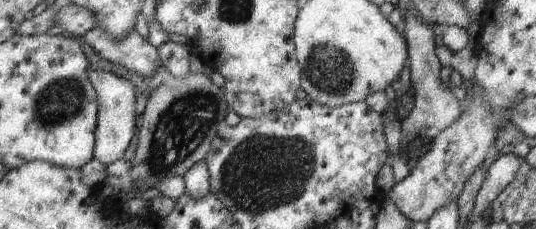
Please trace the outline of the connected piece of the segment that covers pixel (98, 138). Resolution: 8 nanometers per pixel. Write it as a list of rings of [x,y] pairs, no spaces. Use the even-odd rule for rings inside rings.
[[[90,69],[88,77],[96,90],[98,100],[94,157],[107,166],[123,157],[127,146],[131,144],[131,138],[135,136],[133,130],[137,124],[135,106],[138,89],[130,80],[107,70]]]

